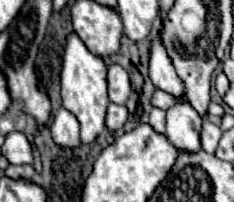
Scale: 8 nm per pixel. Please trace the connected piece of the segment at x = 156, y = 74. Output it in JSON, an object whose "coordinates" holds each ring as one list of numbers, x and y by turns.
{"coordinates":[[161,32,157,34,157,38,151,40,149,54,151,54,149,56,149,78,151,78,153,86,165,90,167,94,171,94,175,98,183,98,185,84,181,82,181,78,177,78,177,72,173,70,173,60,169,58,169,54,161,42]]}

